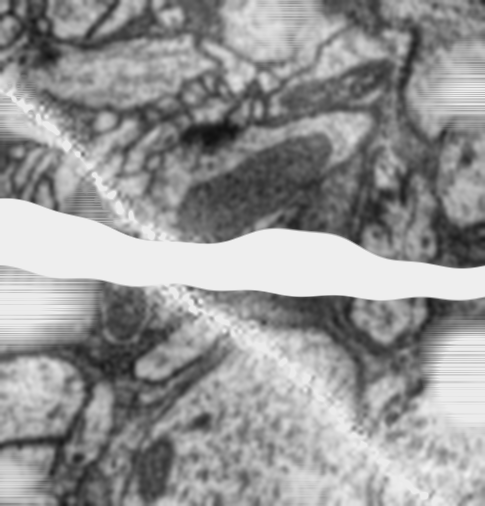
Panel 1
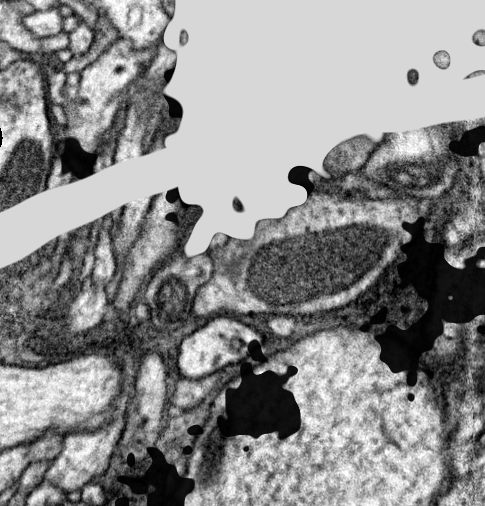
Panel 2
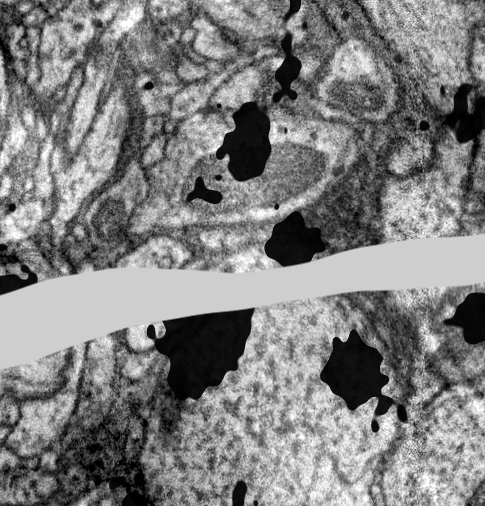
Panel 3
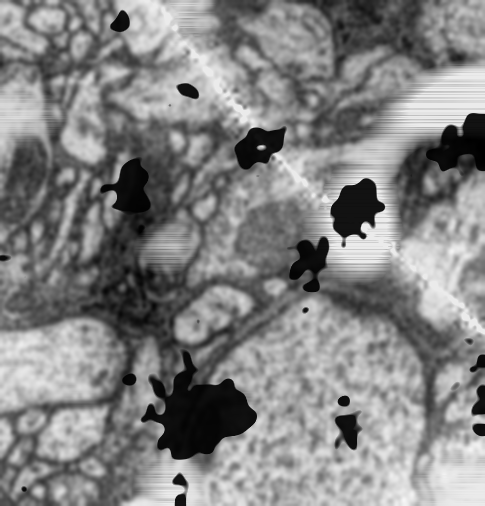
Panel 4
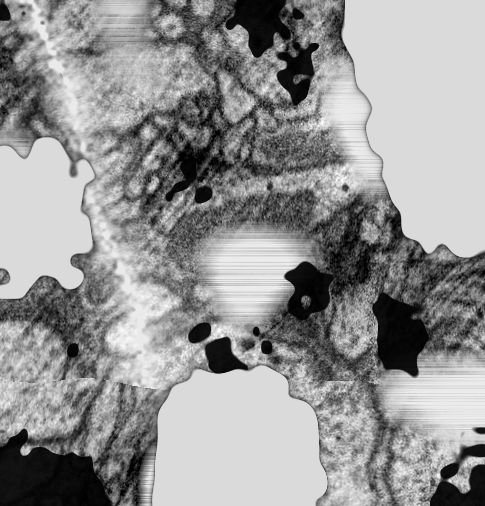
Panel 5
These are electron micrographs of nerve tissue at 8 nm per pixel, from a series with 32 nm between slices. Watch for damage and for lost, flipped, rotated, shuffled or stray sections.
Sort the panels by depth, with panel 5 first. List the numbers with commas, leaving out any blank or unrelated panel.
5, 1, 4, 2, 3

